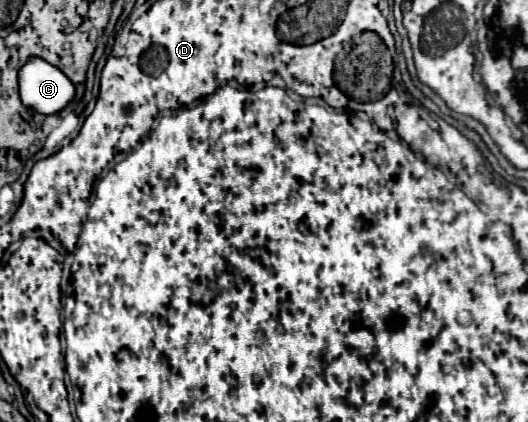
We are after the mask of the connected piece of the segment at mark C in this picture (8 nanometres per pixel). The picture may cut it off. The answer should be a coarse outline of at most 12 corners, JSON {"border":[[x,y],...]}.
{"border":[[31,58],[19,70],[23,104],[59,112],[75,94],[59,68]]}

